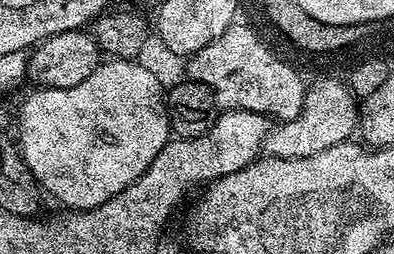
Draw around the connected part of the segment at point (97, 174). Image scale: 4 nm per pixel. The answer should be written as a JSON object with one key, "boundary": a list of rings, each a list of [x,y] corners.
{"boundary":[[[110,59],[107,62],[107,65],[106,62],[99,64],[98,69],[92,71],[92,75],[88,75],[88,79],[84,79],[84,83],[76,83],[76,87],[64,87],[63,89],[31,88],[31,93],[23,99],[22,106],[18,109],[18,137],[16,133],[16,144],[18,152],[21,153],[24,163],[28,167],[28,171],[34,176],[39,186],[45,192],[47,189],[62,204],[62,207],[69,207],[74,211],[95,209],[103,205],[108,199],[118,195],[120,191],[124,191],[124,187],[128,187],[137,177],[144,175],[144,171],[148,171],[152,159],[156,159],[156,155],[160,155],[160,151],[172,137],[168,115],[166,114],[164,85],[158,82],[157,75],[148,66],[137,65],[139,62],[134,59]]]}

